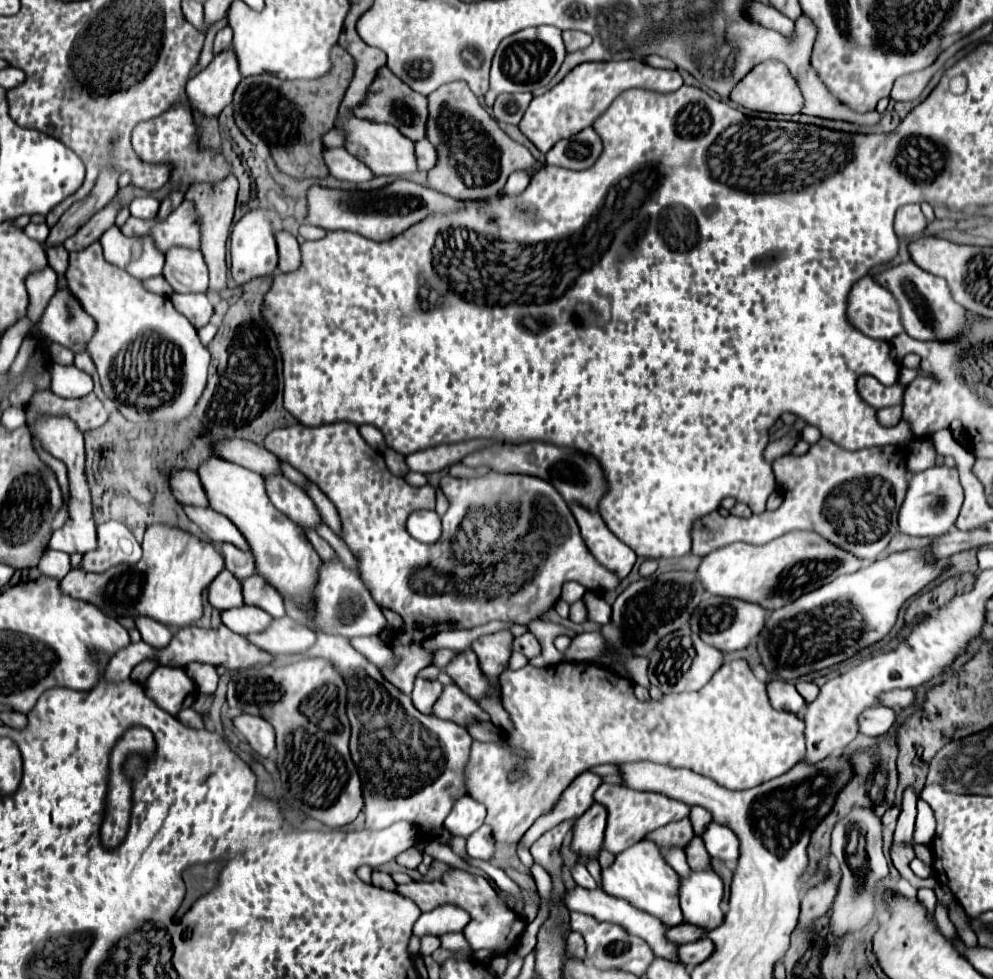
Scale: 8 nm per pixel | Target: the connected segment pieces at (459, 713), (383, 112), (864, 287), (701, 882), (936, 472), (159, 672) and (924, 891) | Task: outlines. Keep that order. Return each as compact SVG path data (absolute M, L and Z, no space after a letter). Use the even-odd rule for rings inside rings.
M447 685L443 689L443 695L435 703L435 715L445 721L455 721L465 729L477 721L489 721L489 713L483 713L477 701L465 695L457 685Z
M387 67L379 69L375 75L375 81L371 83L371 89L367 91L365 103L351 109L353 115L369 121L379 121L379 123L389 123L395 125L405 137L411 141L425 139L425 123L427 123L427 97L411 91L401 79L397 79Z
M861 277L851 287L847 319L871 339L889 341L903 333L895 297L871 277Z
M691 871L691 877L681 879L681 911L683 919L699 925L703 933L715 929L723 921L719 909L723 897L723 883L715 871Z
M937 465L921 473L915 473L909 479L909 491L899 511L899 531L915 537L939 537L955 525L961 505L963 487L959 483L959 473L955 467Z
M159 665L145 681L145 693L163 711L177 715L195 701L195 685L181 667Z
M920 888L917 893L917 898L925 905L929 917L934 918L935 905L937 902L937 896L934 890L930 888Z

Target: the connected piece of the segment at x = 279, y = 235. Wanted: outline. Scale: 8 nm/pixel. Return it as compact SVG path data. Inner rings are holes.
M277 231L275 241L277 241L277 249L279 249L279 269L283 273L291 273L291 269L297 269L301 263L299 243L287 231Z

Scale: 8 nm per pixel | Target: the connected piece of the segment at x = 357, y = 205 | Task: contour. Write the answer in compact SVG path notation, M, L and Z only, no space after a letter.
M395 179L393 183L373 189L373 191L343 191L343 189L329 189L311 185L307 189L307 215L305 223L321 227L325 231L355 231L367 239L375 241L389 241L395 235L403 233L407 227L415 225L417 221L425 219L431 213L445 213L461 207L463 203L437 193L429 187L407 179Z

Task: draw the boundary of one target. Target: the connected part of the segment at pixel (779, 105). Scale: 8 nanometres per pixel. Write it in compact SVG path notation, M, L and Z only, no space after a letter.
M765 61L761 65L757 65L731 93L731 101L735 101L737 105L749 109L749 111L757 111L757 113L769 113L769 115L793 115L799 111L799 107L803 105L803 97L793 81L793 77L789 75L787 67L779 61Z

